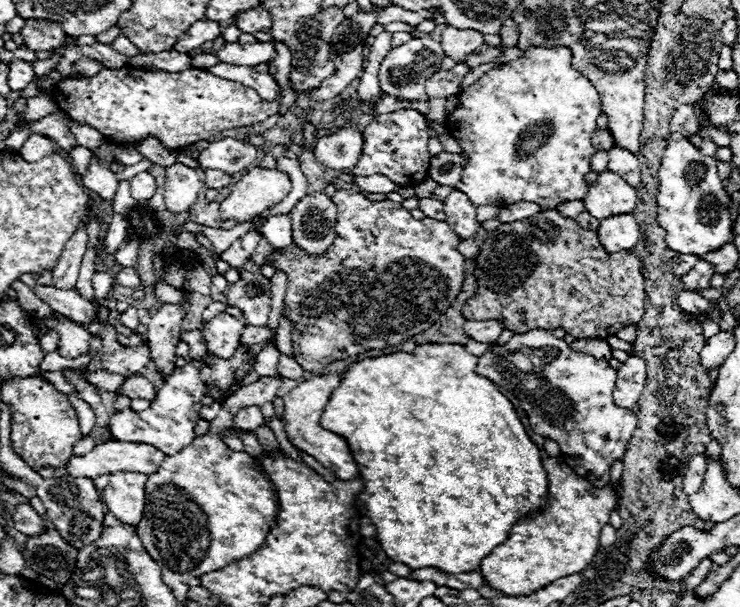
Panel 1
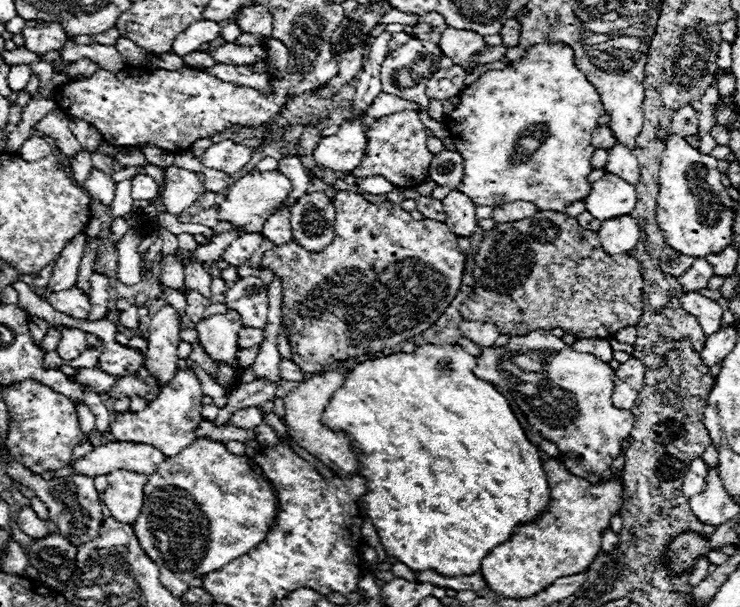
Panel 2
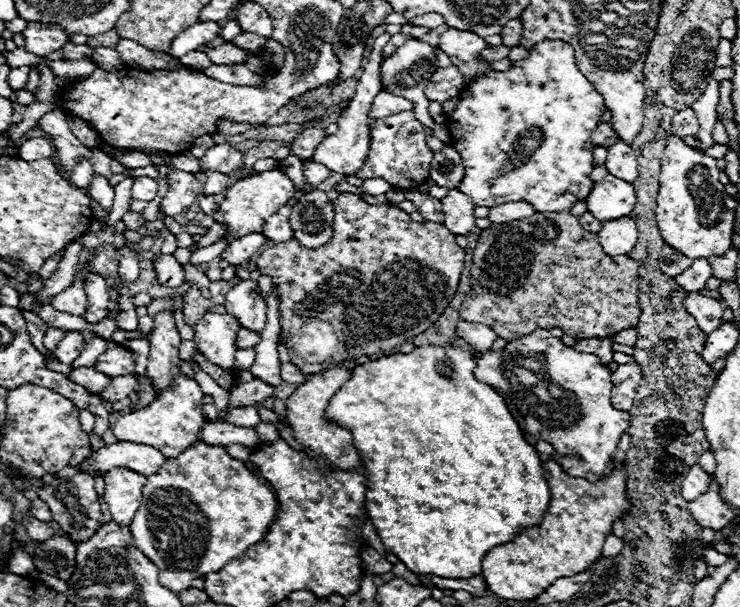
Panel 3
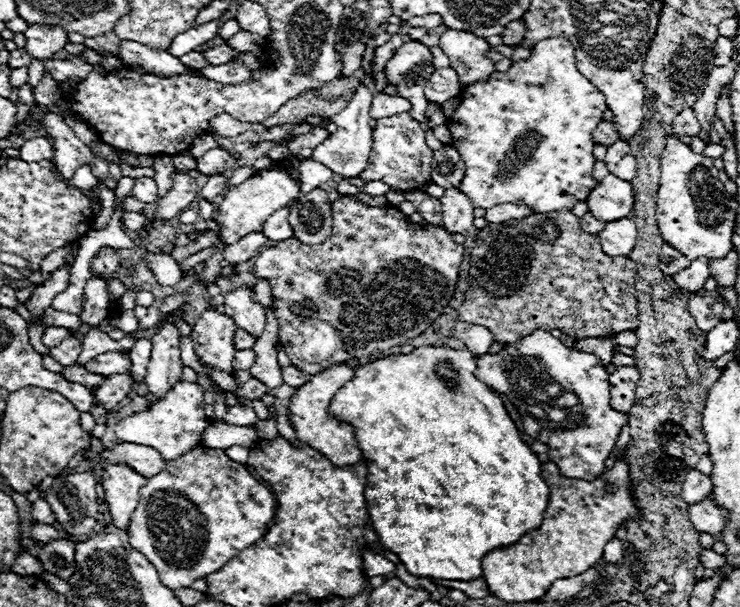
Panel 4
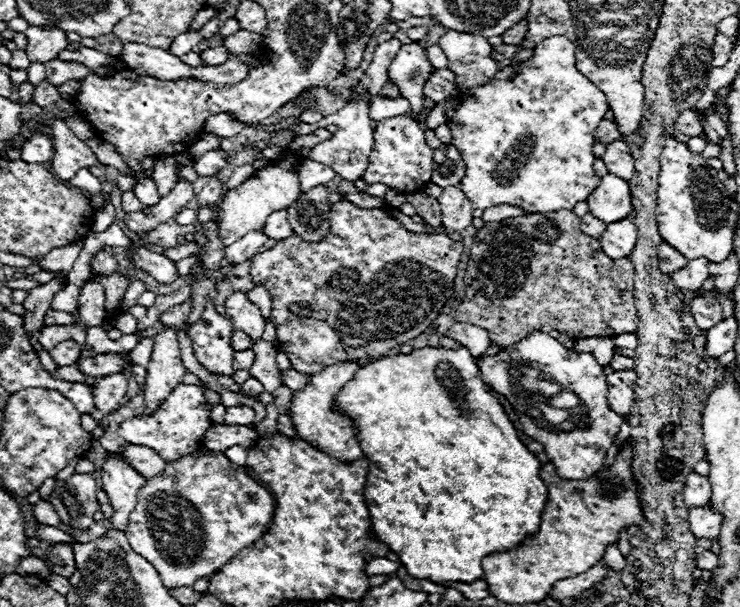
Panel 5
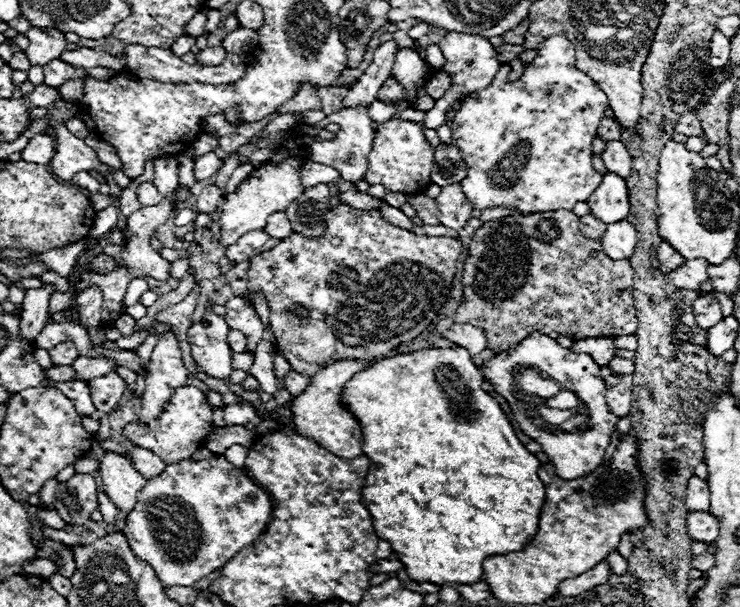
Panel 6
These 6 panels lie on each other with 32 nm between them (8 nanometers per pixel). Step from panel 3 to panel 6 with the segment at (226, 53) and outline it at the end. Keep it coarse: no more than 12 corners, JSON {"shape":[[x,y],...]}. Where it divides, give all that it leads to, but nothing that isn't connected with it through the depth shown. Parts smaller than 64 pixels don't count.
{"shape":[[222,46],[206,48],[196,54],[198,64],[218,66],[226,58]]}

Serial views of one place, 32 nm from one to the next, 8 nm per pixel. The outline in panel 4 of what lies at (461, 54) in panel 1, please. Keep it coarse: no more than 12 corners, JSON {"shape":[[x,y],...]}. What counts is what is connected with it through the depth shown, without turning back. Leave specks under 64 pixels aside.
{"shape":[[446,30],[438,46],[458,72],[460,90],[496,70],[490,44]]}

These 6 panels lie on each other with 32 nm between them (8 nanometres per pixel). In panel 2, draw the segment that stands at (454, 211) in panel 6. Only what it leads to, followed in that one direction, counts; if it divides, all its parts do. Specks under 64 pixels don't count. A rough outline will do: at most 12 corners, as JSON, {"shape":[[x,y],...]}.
{"shape":[[458,192],[442,200],[446,226],[456,236],[472,236],[472,200]]}

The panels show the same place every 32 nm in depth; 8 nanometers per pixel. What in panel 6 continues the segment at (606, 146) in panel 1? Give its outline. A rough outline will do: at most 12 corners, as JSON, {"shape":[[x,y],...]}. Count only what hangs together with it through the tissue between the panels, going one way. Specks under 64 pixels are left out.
{"shape":[[602,118],[596,136],[620,140],[622,126],[614,118]]}

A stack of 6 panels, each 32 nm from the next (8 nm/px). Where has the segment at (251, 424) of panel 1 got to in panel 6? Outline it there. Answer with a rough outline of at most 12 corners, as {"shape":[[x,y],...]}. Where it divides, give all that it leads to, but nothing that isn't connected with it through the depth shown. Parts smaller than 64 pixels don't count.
{"shape":[[244,402],[224,406],[228,426],[246,424],[256,416]]}

